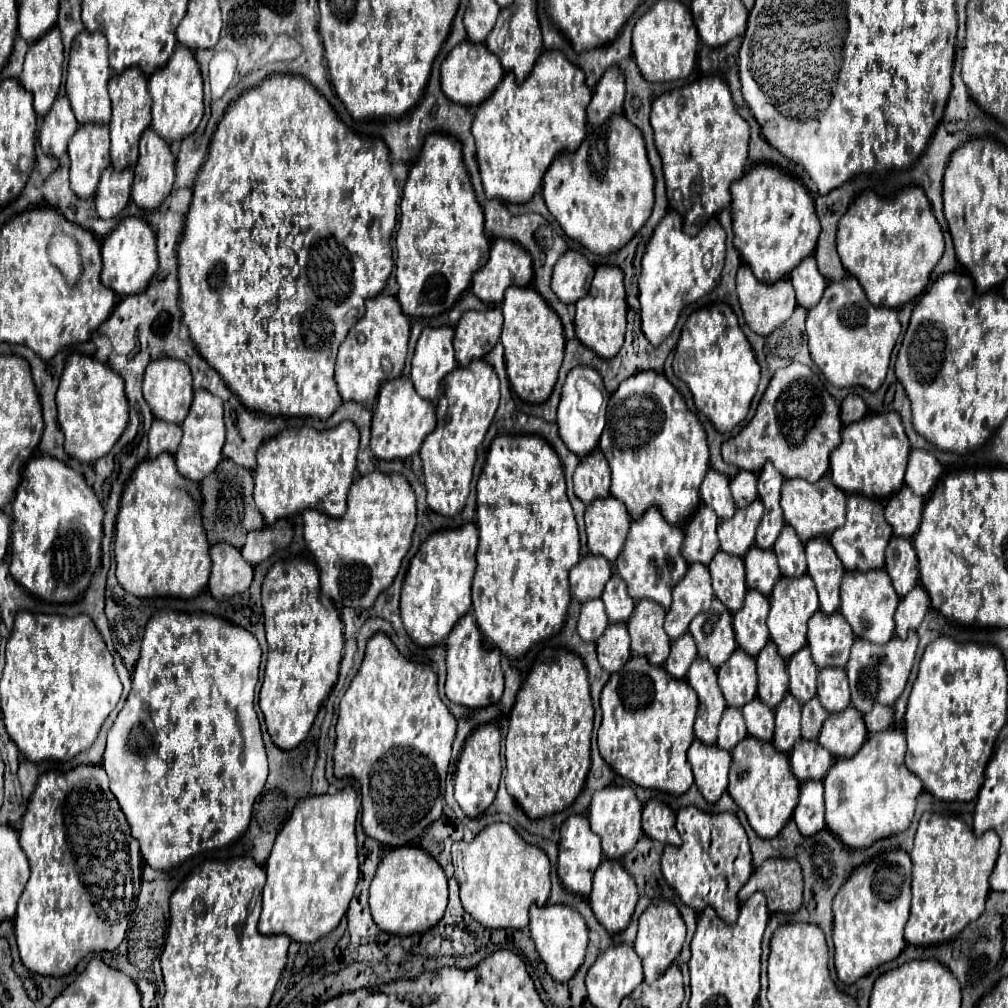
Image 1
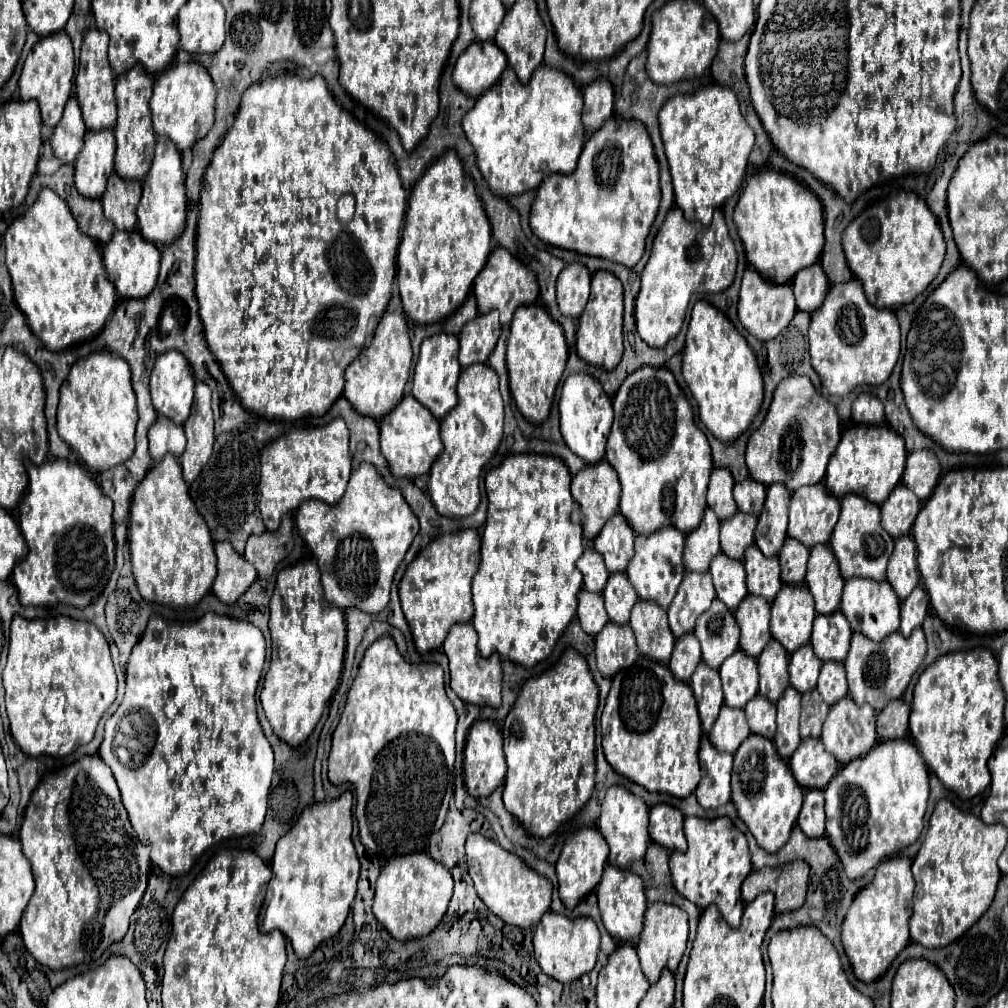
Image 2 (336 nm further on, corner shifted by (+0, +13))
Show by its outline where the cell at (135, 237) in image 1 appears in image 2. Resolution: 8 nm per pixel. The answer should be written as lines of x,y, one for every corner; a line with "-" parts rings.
115,230
109,244
103,246
103,264
107,276
109,280
113,280
117,292
123,298
145,298
147,294
151,294
159,274
159,258
161,258
159,246
149,244
149,240
145,240
137,230
133,232

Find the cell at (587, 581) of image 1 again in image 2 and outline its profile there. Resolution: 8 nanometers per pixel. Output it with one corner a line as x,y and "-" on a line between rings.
587,548
577,560
577,568
583,574
583,586
587,592
603,592
605,582
609,578
609,570
605,568
603,556
599,552

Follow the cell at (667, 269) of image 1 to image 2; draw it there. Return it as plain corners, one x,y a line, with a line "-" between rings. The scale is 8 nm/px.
673,208
661,224
651,256
641,274
641,290
635,298
635,324
639,336
653,348
665,348
683,326
691,296
715,294
731,286
737,268
737,254
729,238
723,212
713,214
709,228
687,222
681,208

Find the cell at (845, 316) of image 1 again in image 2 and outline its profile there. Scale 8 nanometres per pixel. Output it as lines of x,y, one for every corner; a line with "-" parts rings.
857,278
833,284
823,306
811,314
809,354
829,394
847,396
861,384
883,384
899,358
899,322
895,312
871,306

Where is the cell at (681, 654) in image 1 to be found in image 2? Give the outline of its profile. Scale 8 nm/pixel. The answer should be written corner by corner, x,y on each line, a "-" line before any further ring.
685,634
677,638
675,650
669,662
669,670
673,672
673,676
681,682
689,682
699,662
701,662
701,648
695,634

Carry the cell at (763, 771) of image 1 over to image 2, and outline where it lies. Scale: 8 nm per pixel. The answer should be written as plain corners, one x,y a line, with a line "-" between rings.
751,734
749,740
745,740
745,744
741,744
741,748
735,752
731,800
757,844
773,854
789,840
789,832
795,826
803,804
803,788
793,780
787,762
777,756
775,744
769,738

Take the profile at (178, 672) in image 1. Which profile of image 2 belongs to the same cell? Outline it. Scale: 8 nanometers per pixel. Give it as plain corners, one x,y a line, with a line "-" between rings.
207,612
205,616
193,620
193,622
169,622
161,616
151,616
145,636
135,644
129,664
127,664
127,688
123,702
119,704
117,712
105,722
105,736
99,748
99,756
103,762
111,768
119,790
123,798
123,806
129,812
131,826
135,828
141,844
151,846
151,860
157,864
161,870
167,870
169,876
185,874
193,866
193,862
213,844
221,842
223,838
233,838
233,836
247,836
255,834
261,830
265,812
267,812
267,796
269,796
269,786
273,778
273,750
263,734
263,728
257,720
255,712
255,690
261,678
261,670
265,664
265,640
263,634
259,632
257,626
251,622
235,620
229,616
221,616
215,612

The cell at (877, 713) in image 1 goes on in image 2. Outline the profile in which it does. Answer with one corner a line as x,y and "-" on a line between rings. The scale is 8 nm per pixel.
897,698
889,700
887,706
877,714
877,736
881,740
905,738
909,732
909,706

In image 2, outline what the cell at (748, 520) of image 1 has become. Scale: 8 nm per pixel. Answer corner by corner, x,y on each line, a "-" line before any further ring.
737,512
729,520
721,522
721,550
729,558
743,558
745,548
753,544
753,532
757,526
757,516
747,512

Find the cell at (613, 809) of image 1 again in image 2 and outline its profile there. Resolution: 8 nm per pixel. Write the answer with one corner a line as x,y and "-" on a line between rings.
611,786
605,792
605,798
601,802
601,816
597,820
597,828
601,830
603,838
609,844
609,864
617,866
617,868
627,868
631,862
643,858
647,846
649,846
649,808
647,804
637,798
635,794
631,794
627,788
623,786

